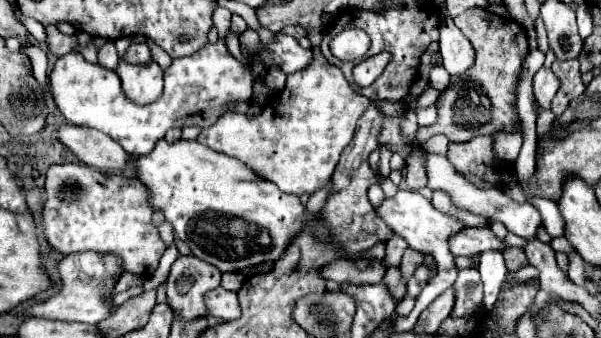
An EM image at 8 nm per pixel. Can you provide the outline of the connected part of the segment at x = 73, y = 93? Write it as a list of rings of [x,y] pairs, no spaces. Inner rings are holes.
[[[220,38],[214,45],[210,43],[196,55],[174,59],[166,69],[166,85],[162,97],[150,105],[132,103],[124,95],[120,77],[114,71],[88,63],[82,55],[76,53],[68,53],[56,61],[50,73],[50,81],[54,101],[70,125],[98,129],[118,141],[128,155],[142,157],[148,155],[160,139],[164,139],[170,127],[212,127],[224,113],[234,111],[238,103],[250,101],[254,75],[250,73],[248,65],[240,63],[228,53],[224,39]],[[196,115],[202,117],[202,121],[190,119]]]

